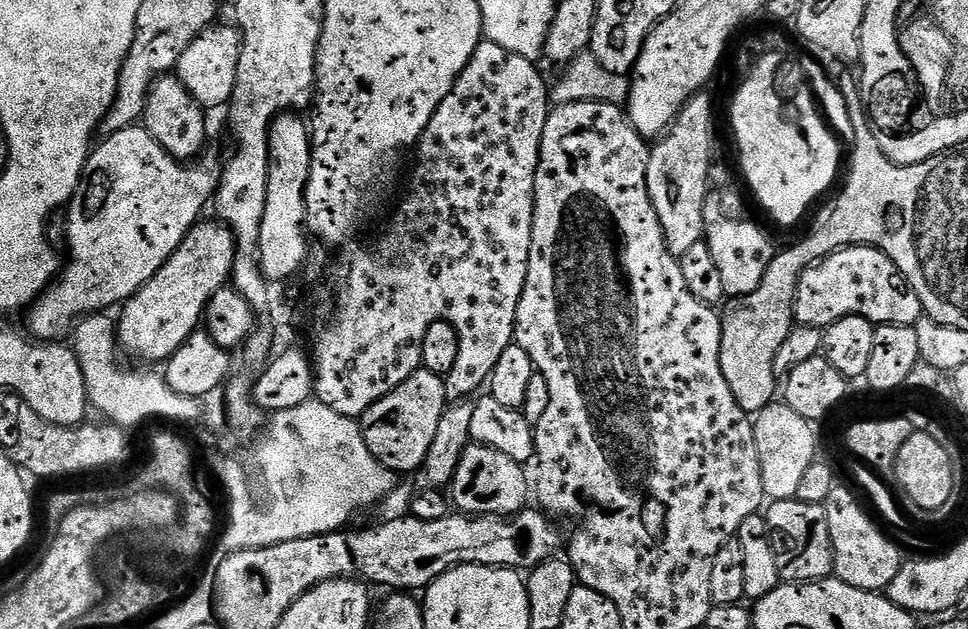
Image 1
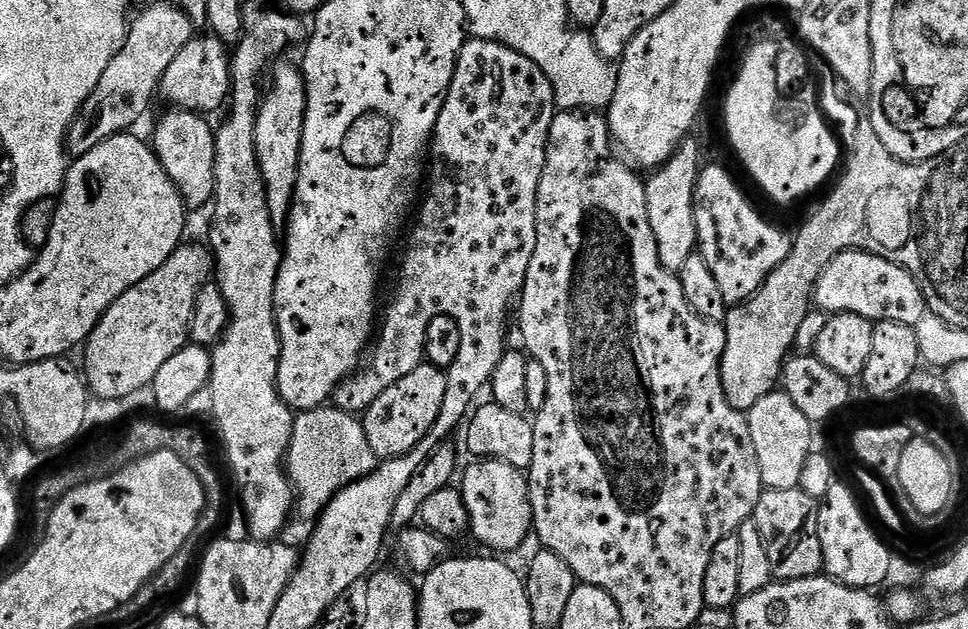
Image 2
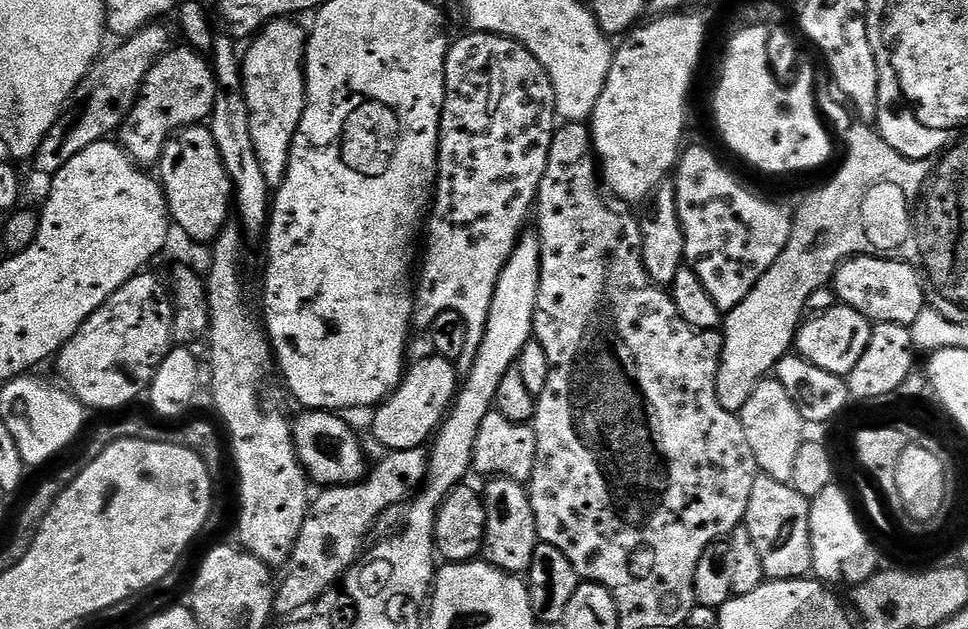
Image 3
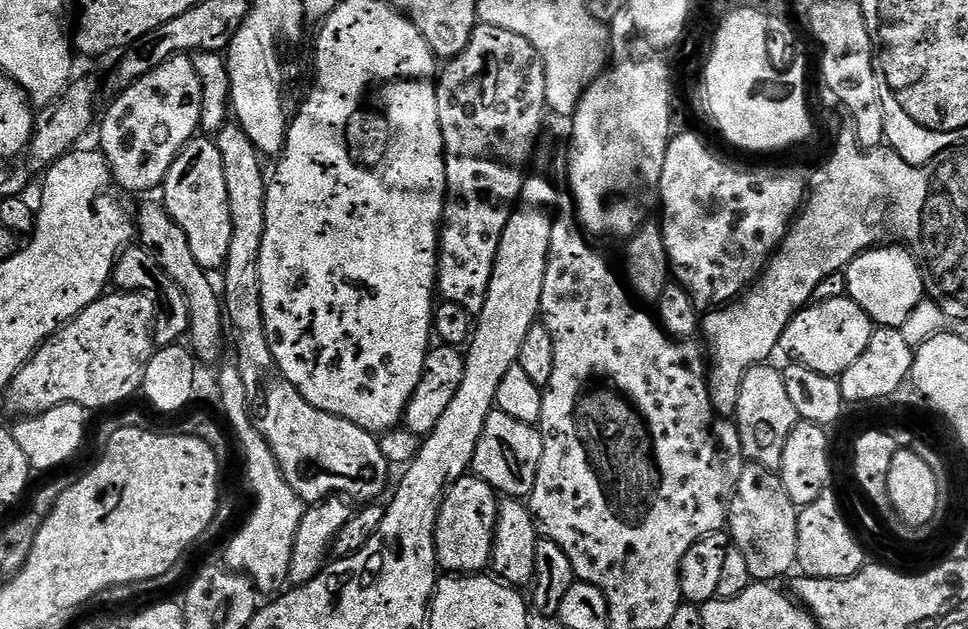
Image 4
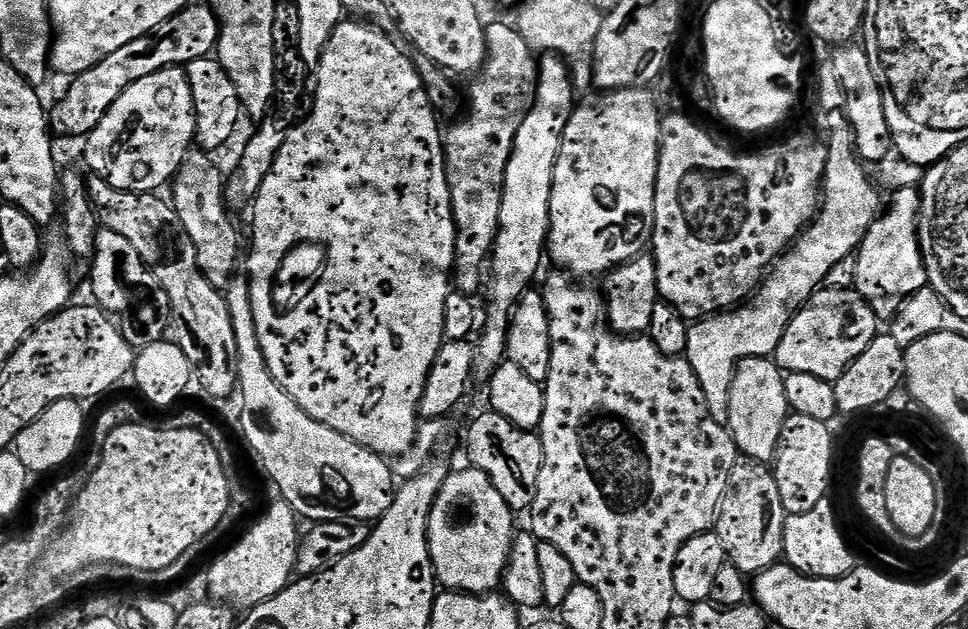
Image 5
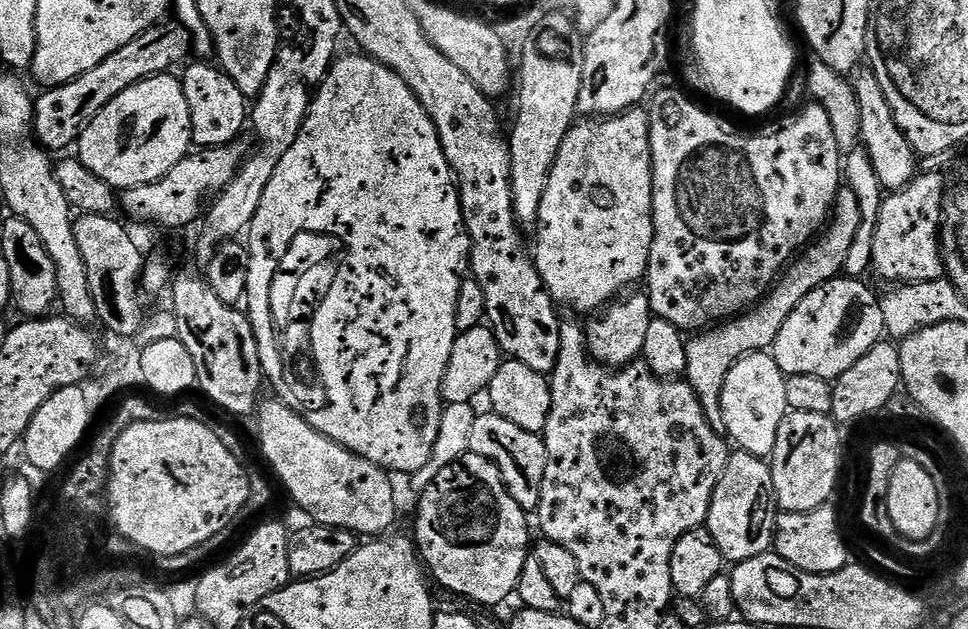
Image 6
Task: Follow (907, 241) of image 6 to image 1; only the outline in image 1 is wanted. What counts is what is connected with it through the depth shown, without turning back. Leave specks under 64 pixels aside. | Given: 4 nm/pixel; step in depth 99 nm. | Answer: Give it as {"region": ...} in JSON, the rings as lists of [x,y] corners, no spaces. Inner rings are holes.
{"region":[[[853,246],[833,252],[819,264],[812,265],[802,274],[796,287],[797,325],[823,330],[838,322],[838,318],[861,316],[874,325],[910,324],[915,326],[925,315],[918,294],[894,266],[885,252],[867,246]]]}

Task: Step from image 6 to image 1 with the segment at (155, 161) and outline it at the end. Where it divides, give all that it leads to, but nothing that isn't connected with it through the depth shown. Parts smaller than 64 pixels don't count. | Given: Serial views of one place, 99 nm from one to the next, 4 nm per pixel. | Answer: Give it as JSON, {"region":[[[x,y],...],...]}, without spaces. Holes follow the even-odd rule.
{"region":[[[217,22],[202,34],[198,34],[198,38],[194,38],[190,46],[186,46],[174,69],[175,75],[180,77],[186,90],[190,90],[190,94],[205,110],[223,109],[234,94],[234,82],[238,78],[238,58],[242,50],[242,33],[239,27],[229,24]]]}

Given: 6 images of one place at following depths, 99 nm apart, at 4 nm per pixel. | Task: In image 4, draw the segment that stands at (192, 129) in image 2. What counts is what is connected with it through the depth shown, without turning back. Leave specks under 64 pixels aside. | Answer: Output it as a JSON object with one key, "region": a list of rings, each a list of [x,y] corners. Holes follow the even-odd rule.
{"region":[[[200,139],[189,140],[187,146],[174,158],[162,185],[162,207],[172,215],[174,222],[178,222],[178,226],[182,226],[182,234],[186,234],[186,242],[190,242],[190,251],[198,266],[212,274],[215,273],[215,268],[216,271],[223,269],[230,254],[230,202],[226,198],[226,173],[222,171],[222,154],[218,154],[215,139]]]}

